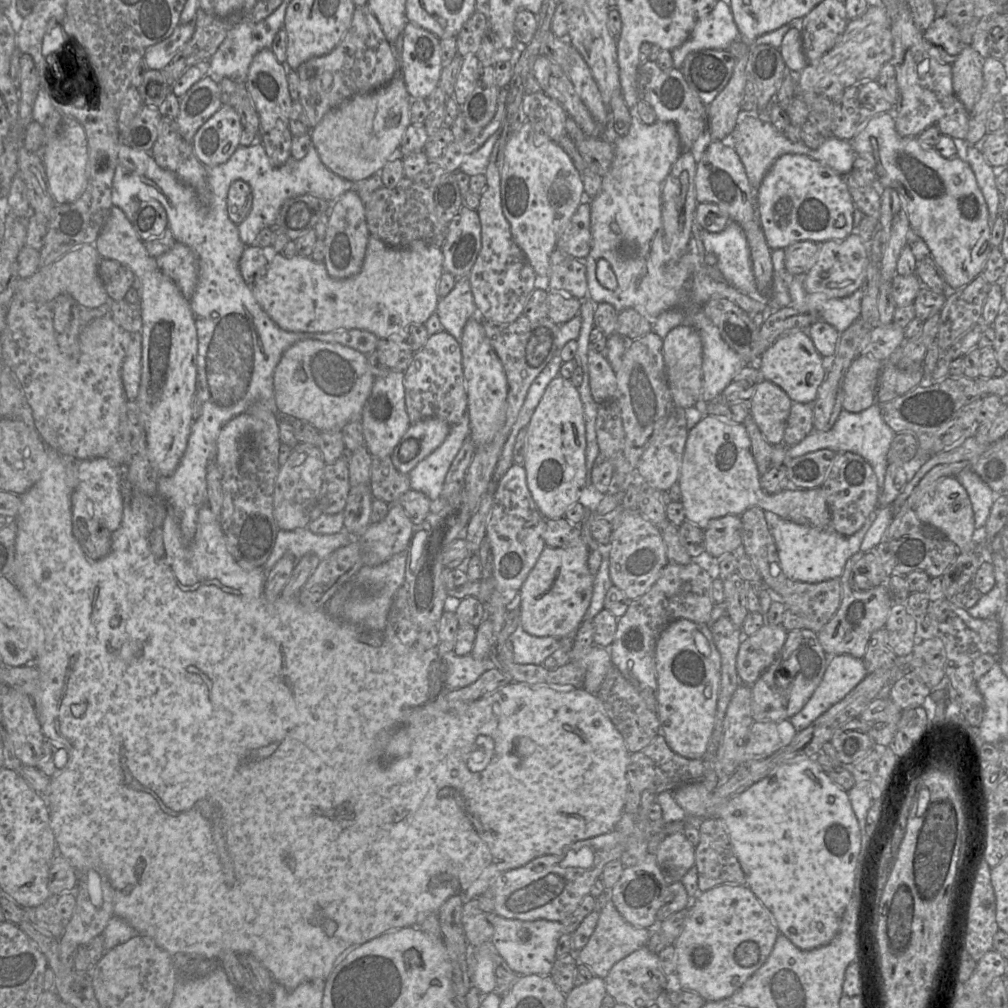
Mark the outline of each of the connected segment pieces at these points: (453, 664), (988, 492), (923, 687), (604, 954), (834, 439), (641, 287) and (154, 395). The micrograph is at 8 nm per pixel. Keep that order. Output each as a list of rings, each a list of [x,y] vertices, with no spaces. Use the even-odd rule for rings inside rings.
[[[454,652],[444,656],[446,690],[464,688],[474,683],[484,672],[495,668],[489,656],[483,660],[476,660],[471,654],[459,656]]]
[[[965,467],[955,477],[968,493],[975,528],[982,528],[989,517],[995,494],[970,467]]]
[[[912,670],[891,685],[891,701],[901,710],[922,706],[931,689]]]
[[[610,899],[600,912],[596,927],[587,944],[575,953],[578,964],[585,964],[591,969],[594,976],[604,979],[616,962],[647,945],[651,930],[628,923]]]
[[[878,402],[859,413],[851,413],[843,409],[830,430],[818,431],[813,429],[798,444],[787,447],[786,461],[788,458],[795,458],[820,449],[830,449],[835,453],[853,452],[862,456],[873,468],[877,477],[880,498],[883,492],[884,478],[888,466],[887,454],[895,434],[884,421]]]
[[[573,46],[568,50],[568,68],[566,74],[574,86],[576,93],[590,112],[594,121],[601,128],[603,140],[614,146],[614,159],[609,171],[602,177],[602,186],[594,198],[589,198],[591,207],[590,229],[592,247],[584,259],[588,283],[588,298],[594,303],[606,302],[618,312],[626,308],[634,308],[643,316],[653,320],[662,312],[672,308],[682,308],[688,302],[689,284],[692,274],[698,269],[698,254],[689,250],[673,265],[665,261],[664,228],[662,222],[662,185],[672,166],[682,153],[679,136],[675,124],[656,121],[652,125],[643,123],[630,109],[631,124],[627,135],[620,136],[608,121],[608,107],[603,103],[600,91],[592,77],[592,73],[582,55]],[[600,258],[606,259],[614,271],[618,287],[615,290],[604,288],[597,279],[596,269]]]
[[[112,206],[107,221],[93,245],[101,258],[118,261],[129,267],[135,275],[133,288],[139,294],[142,320],[142,373],[136,402],[143,416],[149,457],[160,476],[172,475],[187,447],[193,424],[193,399],[197,387],[198,337],[190,300],[187,300],[176,284],[160,271],[156,258],[148,254],[144,241],[139,238],[133,224],[119,207]]]

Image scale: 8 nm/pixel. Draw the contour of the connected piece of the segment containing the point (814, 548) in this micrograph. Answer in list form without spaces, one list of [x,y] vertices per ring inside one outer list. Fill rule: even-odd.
[[[770,511],[764,513],[766,523],[777,547],[783,573],[792,581],[806,583],[839,579],[846,561],[860,551],[863,538],[876,518],[876,511],[871,512],[864,525],[856,533],[851,536],[844,536],[830,527],[819,529],[785,520]]]

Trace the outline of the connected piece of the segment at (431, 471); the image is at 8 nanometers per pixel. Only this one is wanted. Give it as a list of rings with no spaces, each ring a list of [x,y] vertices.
[[[467,411],[458,424],[451,426],[444,442],[409,472],[410,488],[424,493],[431,501],[438,499],[449,468],[469,436]]]

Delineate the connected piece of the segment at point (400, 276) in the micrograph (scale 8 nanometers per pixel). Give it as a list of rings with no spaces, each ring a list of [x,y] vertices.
[[[370,235],[363,267],[355,276],[335,279],[328,274],[324,262],[315,262],[311,257],[299,255],[286,258],[282,253],[276,253],[251,288],[263,311],[285,331],[328,333],[361,329],[375,334],[378,338],[406,340],[411,325],[425,324],[436,312],[440,299],[437,286],[444,273],[443,259],[441,248],[428,245],[421,240],[413,241],[403,248],[392,248]]]

